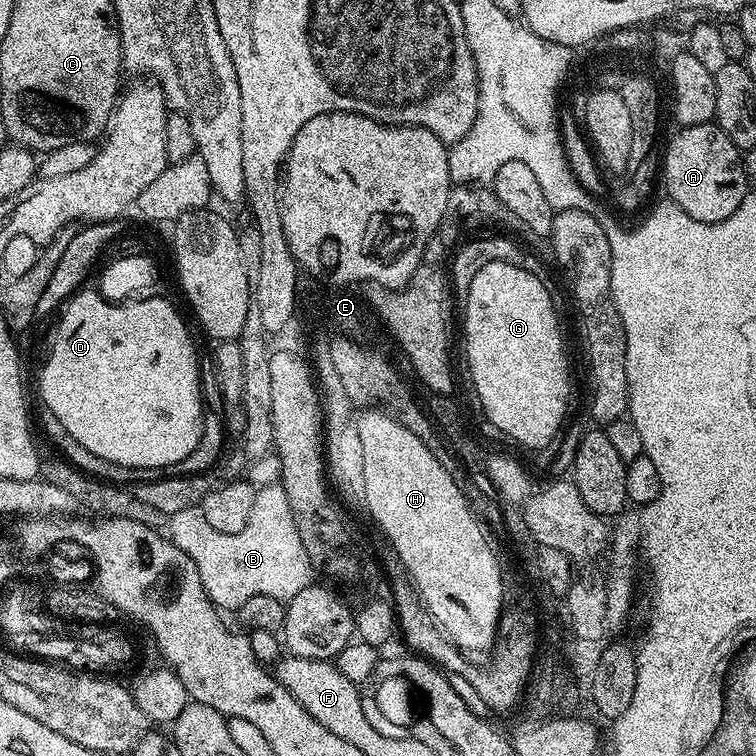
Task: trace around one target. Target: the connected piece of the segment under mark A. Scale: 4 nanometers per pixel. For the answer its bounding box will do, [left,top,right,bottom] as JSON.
[664,122,750,224]

